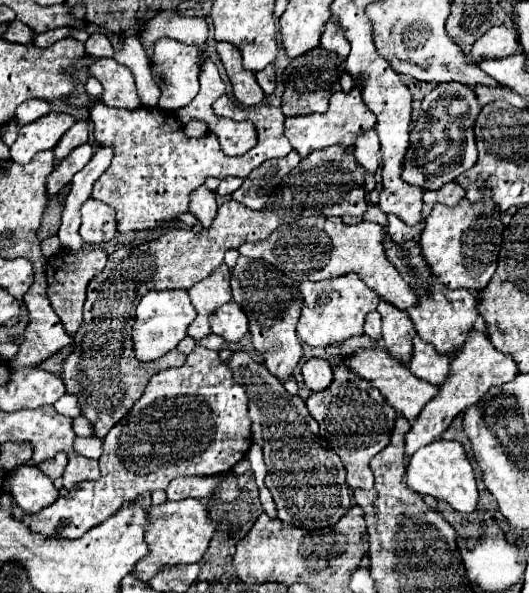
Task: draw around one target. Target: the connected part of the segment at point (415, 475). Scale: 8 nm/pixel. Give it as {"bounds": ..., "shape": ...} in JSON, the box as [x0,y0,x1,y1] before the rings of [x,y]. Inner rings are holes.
{"bounds":[406,441,478,513],"shape":[[[434,441],[418,449],[406,467],[406,483],[412,491],[420,495],[430,495],[438,501],[450,503],[460,513],[472,513],[478,507],[478,487],[474,479],[474,469],[466,459],[466,451],[458,441]]]}

